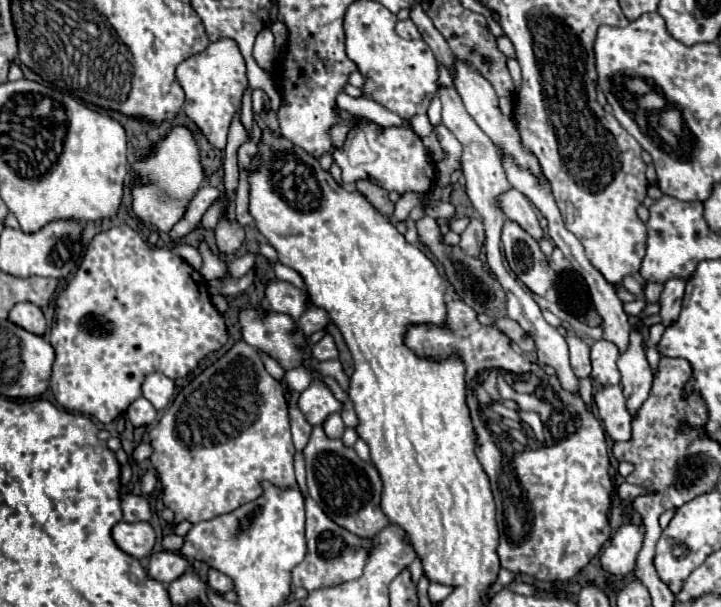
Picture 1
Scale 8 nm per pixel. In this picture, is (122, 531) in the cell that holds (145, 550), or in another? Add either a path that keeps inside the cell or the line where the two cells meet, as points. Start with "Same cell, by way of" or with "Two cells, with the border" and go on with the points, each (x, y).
Same cell, by way of (131, 549)

